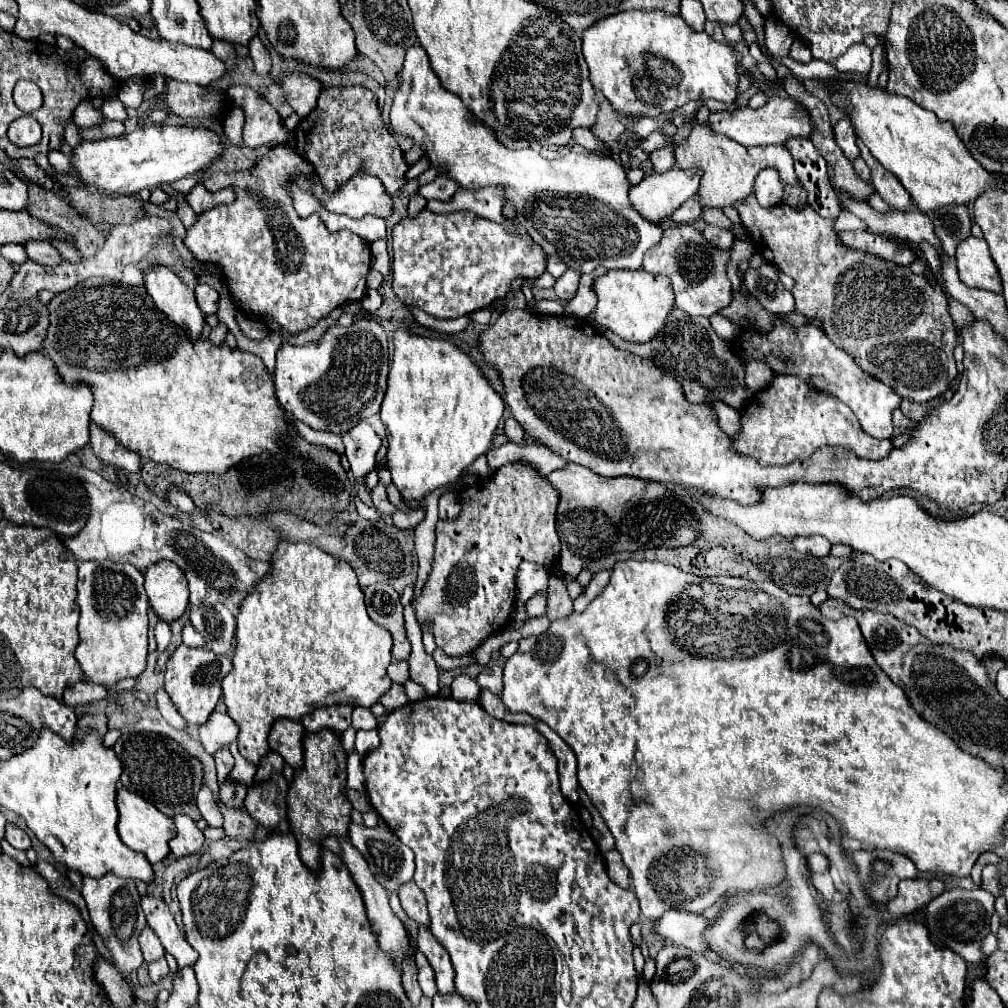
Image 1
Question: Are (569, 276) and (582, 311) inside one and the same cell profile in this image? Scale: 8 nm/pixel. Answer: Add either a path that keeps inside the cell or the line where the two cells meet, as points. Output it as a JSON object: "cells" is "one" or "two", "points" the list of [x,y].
{"cells":"two","points":[[564,304],[569,303],[569,301],[571,301],[571,299],[575,297],[578,289],[580,274]]}

